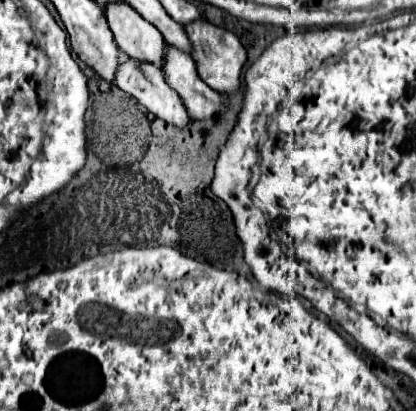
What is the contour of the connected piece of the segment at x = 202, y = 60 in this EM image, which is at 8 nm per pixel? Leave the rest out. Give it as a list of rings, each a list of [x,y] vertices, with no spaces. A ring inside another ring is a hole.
[[[194,20],[190,24],[184,24],[184,30],[186,30],[186,36],[188,36],[190,46],[192,46],[190,56],[196,62],[198,76],[212,90],[216,90],[220,94],[230,94],[230,92],[238,90],[240,88],[240,68],[246,62],[246,50],[240,44],[238,36],[232,34],[230,30],[224,30],[224,28],[210,24],[206,20]]]

